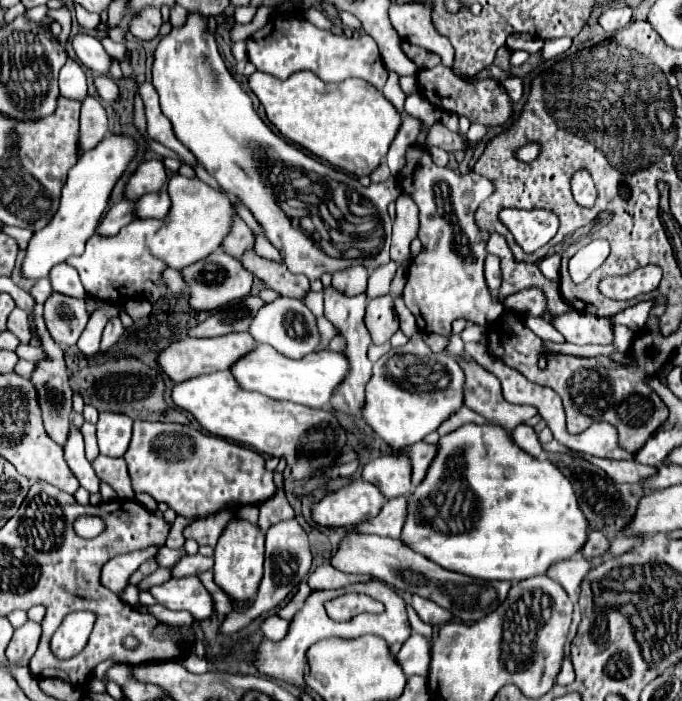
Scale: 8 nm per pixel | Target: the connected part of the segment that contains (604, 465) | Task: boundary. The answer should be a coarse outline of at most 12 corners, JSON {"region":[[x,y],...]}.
{"region":[[586,459],[604,469],[616,483],[638,483],[656,467],[634,459]]}

